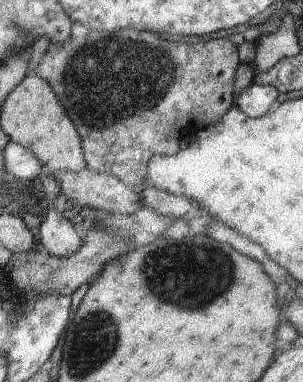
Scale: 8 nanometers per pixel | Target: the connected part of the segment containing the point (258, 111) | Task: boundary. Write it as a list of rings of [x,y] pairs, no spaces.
[[[250,83],[239,92],[232,104],[247,117],[255,119],[265,115],[277,102],[277,91],[269,85]]]

